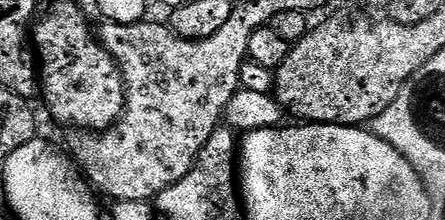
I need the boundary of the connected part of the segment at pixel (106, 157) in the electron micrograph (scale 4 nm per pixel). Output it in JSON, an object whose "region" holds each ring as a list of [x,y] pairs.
{"region":[[[141,21],[134,24],[116,24],[111,22],[101,22],[100,31],[98,27],[98,38],[101,45],[112,55],[116,66],[120,68],[120,75],[124,79],[124,112],[120,114],[112,126],[105,131],[89,131],[87,129],[69,130],[67,154],[70,156],[73,164],[80,168],[83,178],[87,179],[89,184],[101,196],[109,195],[109,200],[121,203],[122,201],[152,201],[156,196],[161,195],[167,187],[174,185],[178,181],[182,181],[182,177],[186,177],[186,173],[190,173],[190,169],[196,163],[196,158],[200,156],[200,150],[206,145],[206,141],[210,141],[212,134],[216,132],[217,127],[221,126],[222,120],[225,118],[225,111],[233,94],[241,89],[239,75],[188,75],[188,44],[191,39],[183,39],[178,37],[178,33],[174,33],[171,27],[160,23],[148,23],[149,21]]]}

